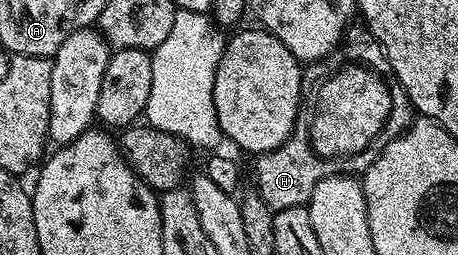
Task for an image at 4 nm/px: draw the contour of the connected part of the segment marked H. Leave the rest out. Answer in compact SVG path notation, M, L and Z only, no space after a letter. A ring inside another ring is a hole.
M297 123L292 128L292 133L274 151L266 151L255 158L256 161L256 185L255 192L260 194L261 199L269 209L279 211L307 206L310 195L314 195L314 187L322 183L322 179L332 176L334 172L333 162L326 157L319 157L308 138L308 125Z

